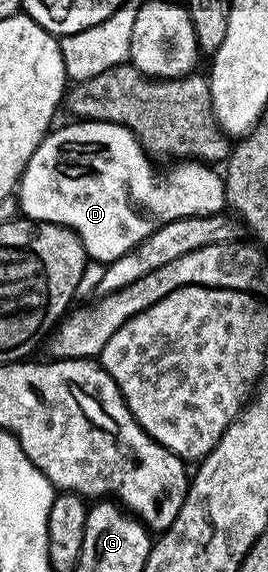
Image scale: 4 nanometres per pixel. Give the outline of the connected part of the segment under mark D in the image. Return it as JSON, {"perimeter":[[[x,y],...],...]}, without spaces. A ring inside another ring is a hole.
{"perimeter":[[[83,119],[77,120],[75,123],[76,125],[64,125],[59,129],[59,127],[53,128],[51,132],[49,132],[48,136],[44,137],[42,139],[42,143],[40,146],[36,148],[34,151],[34,155],[30,155],[30,163],[27,165],[27,167],[24,168],[24,173],[22,176],[20,176],[20,183],[18,186],[18,197],[20,193],[20,205],[18,201],[18,209],[23,216],[27,217],[30,221],[49,221],[50,223],[54,223],[55,225],[63,225],[65,229],[72,229],[74,232],[77,233],[78,236],[82,239],[82,247],[87,251],[89,258],[93,261],[99,261],[103,263],[107,263],[110,261],[117,261],[119,257],[122,255],[126,255],[130,252],[132,248],[136,245],[142,244],[142,242],[150,236],[150,234],[153,233],[154,230],[162,228],[163,225],[166,223],[170,223],[174,219],[186,219],[187,217],[209,217],[210,215],[214,215],[215,213],[224,213],[226,209],[226,202],[224,199],[224,178],[221,176],[219,172],[215,173],[213,166],[208,163],[201,163],[199,161],[194,161],[191,159],[180,159],[175,162],[176,165],[173,167],[172,170],[169,171],[169,173],[159,173],[158,170],[155,169],[152,164],[154,164],[153,158],[148,154],[144,148],[140,145],[140,140],[135,137],[131,133],[130,130],[128,130],[126,127],[122,127],[118,123],[106,123],[105,121],[85,121]]]}

